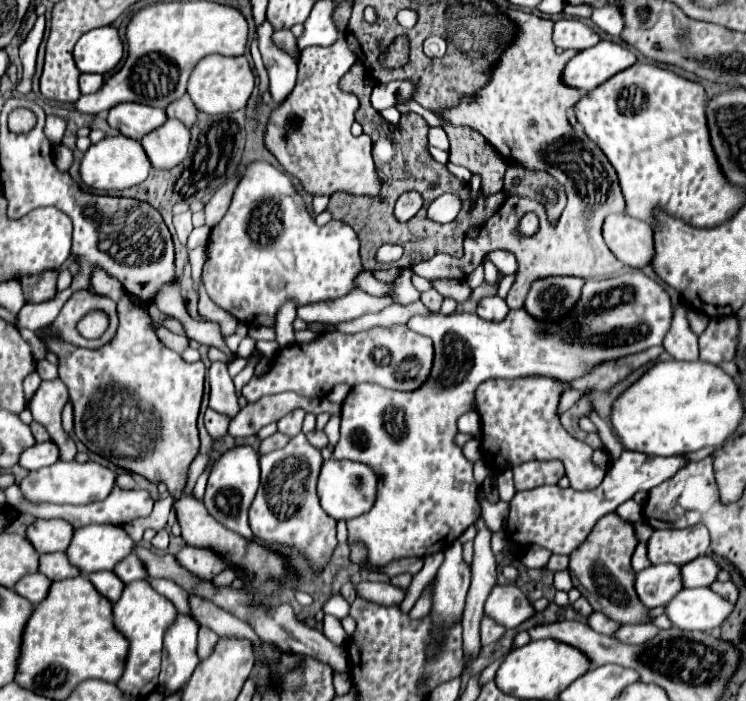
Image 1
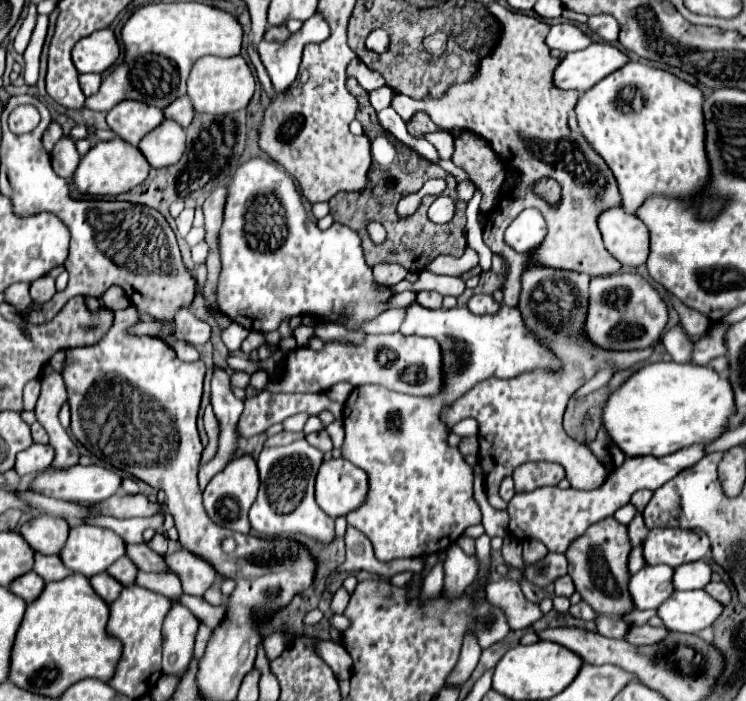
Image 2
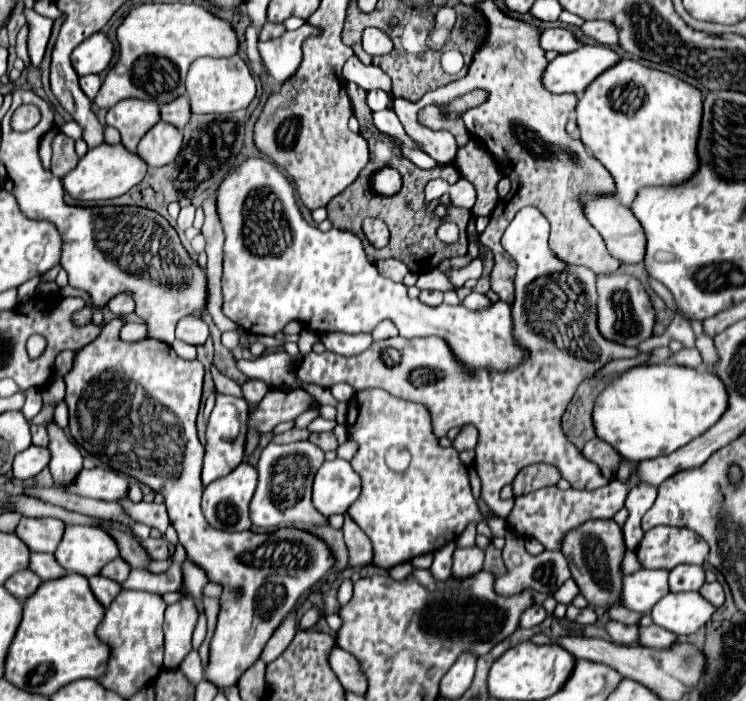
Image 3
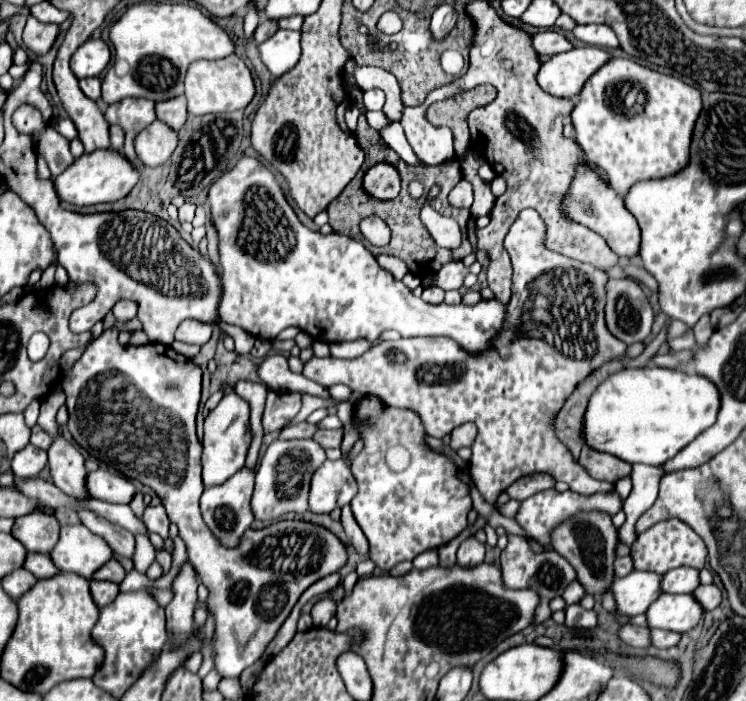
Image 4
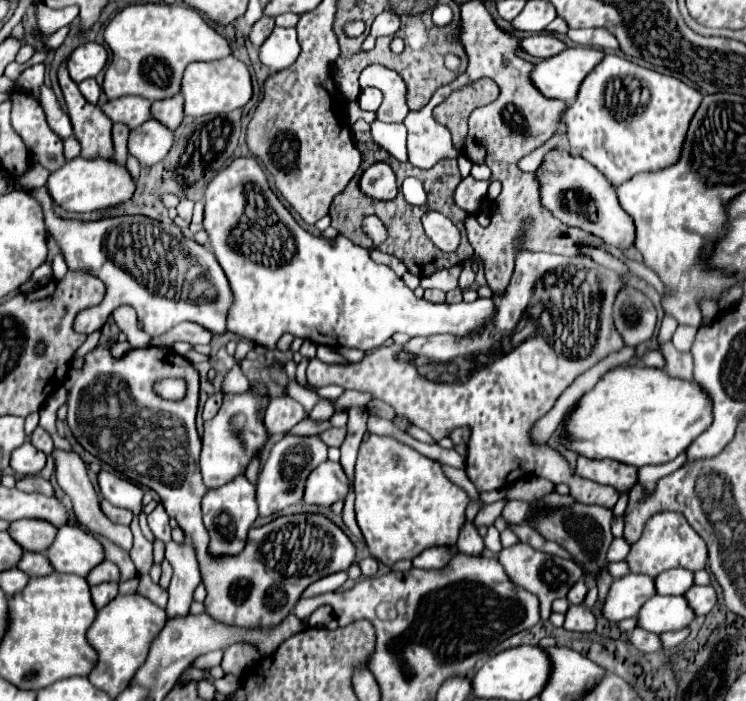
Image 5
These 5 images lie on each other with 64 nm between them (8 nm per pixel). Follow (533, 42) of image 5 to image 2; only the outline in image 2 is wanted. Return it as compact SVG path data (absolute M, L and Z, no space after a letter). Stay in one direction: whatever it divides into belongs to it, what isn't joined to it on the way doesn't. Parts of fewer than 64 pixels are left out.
M562 22L562 24L554 24L550 28L550 34L546 38L548 46L552 50L560 50L562 54L568 54L568 52L576 52L576 50L582 50L586 46L592 44L592 40L572 22Z

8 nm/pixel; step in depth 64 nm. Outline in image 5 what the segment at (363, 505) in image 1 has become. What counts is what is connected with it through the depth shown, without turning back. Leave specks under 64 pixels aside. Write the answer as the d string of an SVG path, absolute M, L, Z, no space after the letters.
M326 460L314 468L306 482L304 502L316 506L332 506L350 494L350 478L338 462Z

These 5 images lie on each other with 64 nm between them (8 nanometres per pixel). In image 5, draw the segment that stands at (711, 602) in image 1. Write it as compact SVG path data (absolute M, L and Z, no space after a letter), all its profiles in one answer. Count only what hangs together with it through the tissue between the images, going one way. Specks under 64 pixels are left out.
M652 596L638 614L638 626L660 634L668 630L688 628L696 618L692 606L684 596Z

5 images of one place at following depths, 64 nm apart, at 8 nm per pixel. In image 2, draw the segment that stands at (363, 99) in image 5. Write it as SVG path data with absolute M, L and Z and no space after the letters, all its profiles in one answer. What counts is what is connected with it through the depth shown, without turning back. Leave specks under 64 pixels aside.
M390 86L376 88L376 90L370 92L370 104L374 106L376 112L380 112L380 110L384 110L384 108L390 106L390 102L394 100L394 96L396 96L396 92L394 92L394 88L390 88Z

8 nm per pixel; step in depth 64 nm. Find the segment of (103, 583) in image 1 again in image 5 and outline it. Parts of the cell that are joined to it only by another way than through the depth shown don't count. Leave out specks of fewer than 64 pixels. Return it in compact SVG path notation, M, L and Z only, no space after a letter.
M114 582L92 586L92 600L94 600L94 606L98 610L104 608L116 594L118 594L118 584L114 584Z

